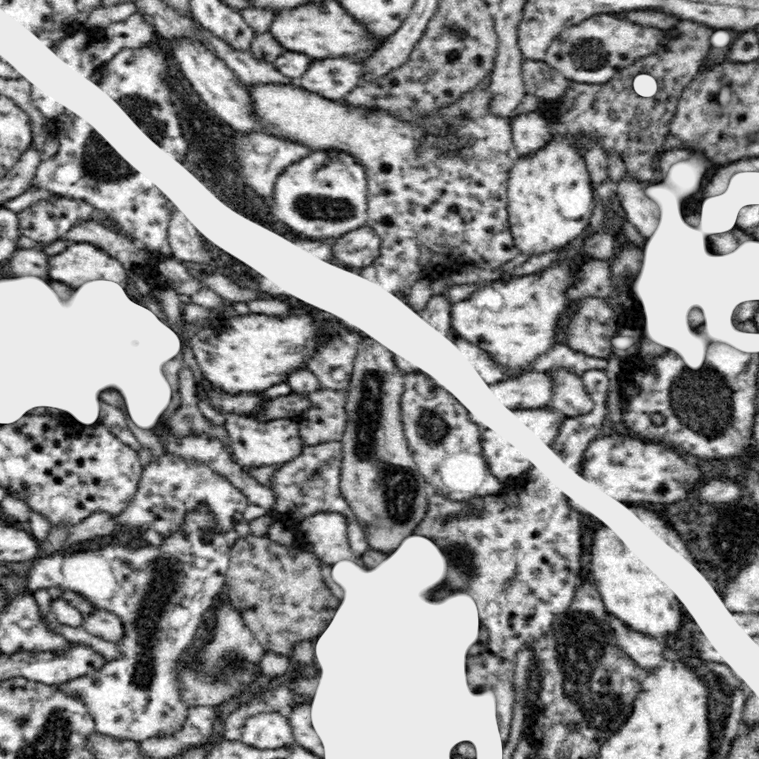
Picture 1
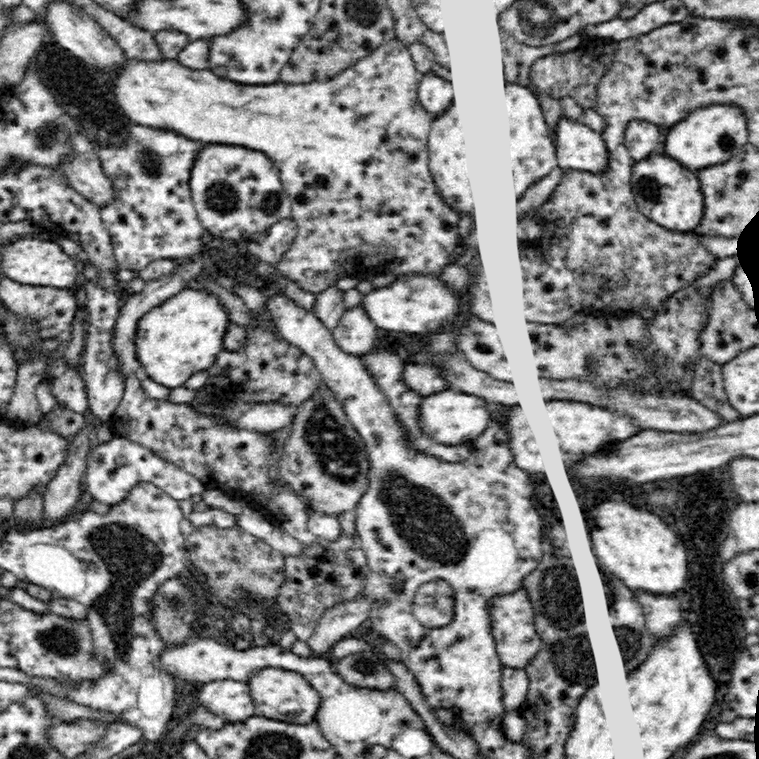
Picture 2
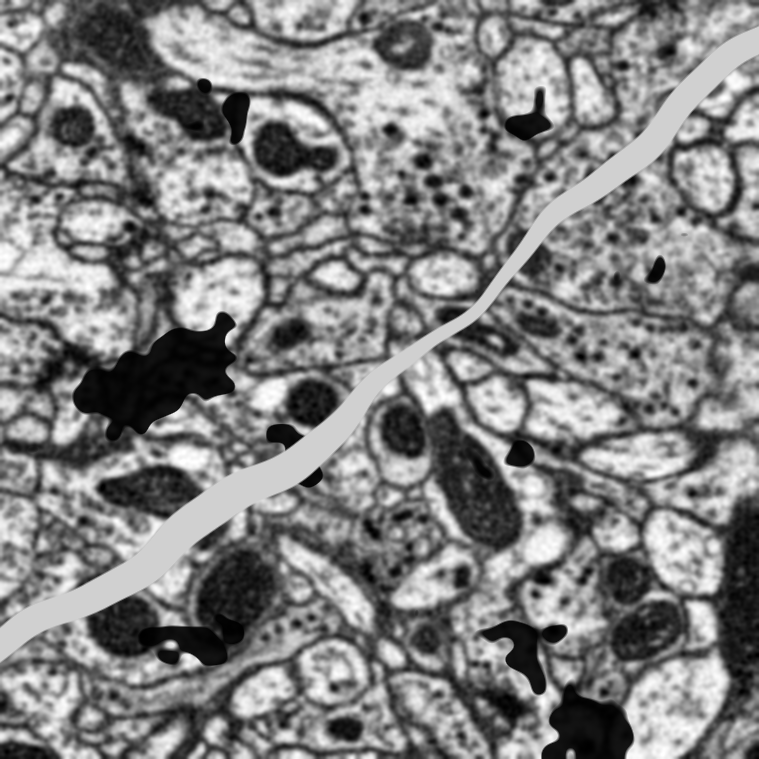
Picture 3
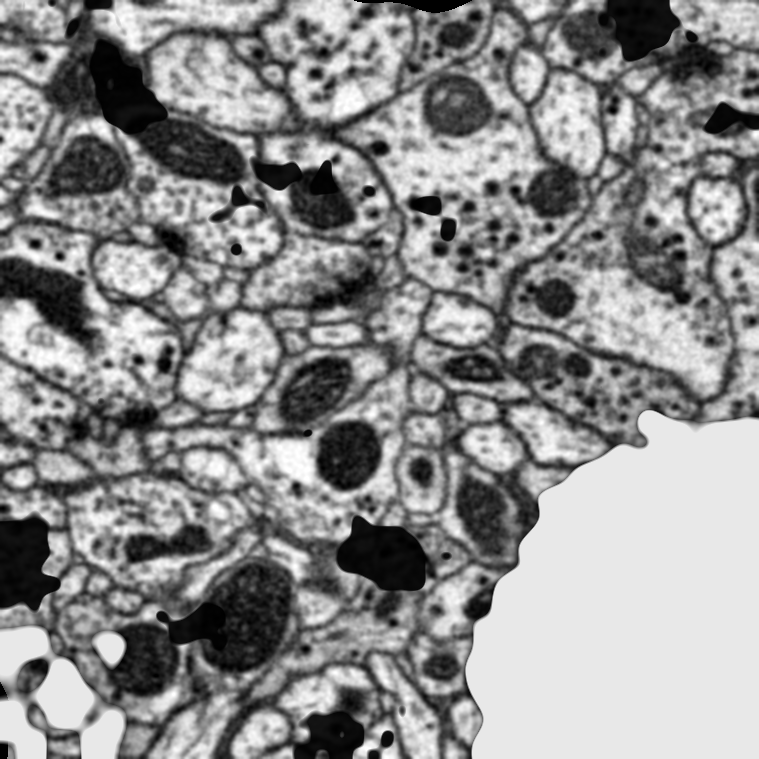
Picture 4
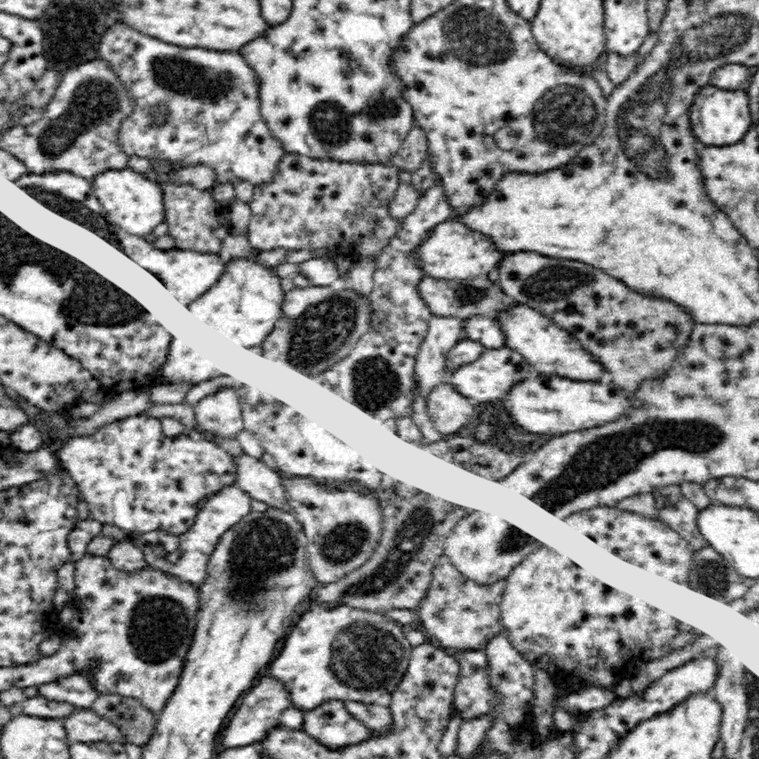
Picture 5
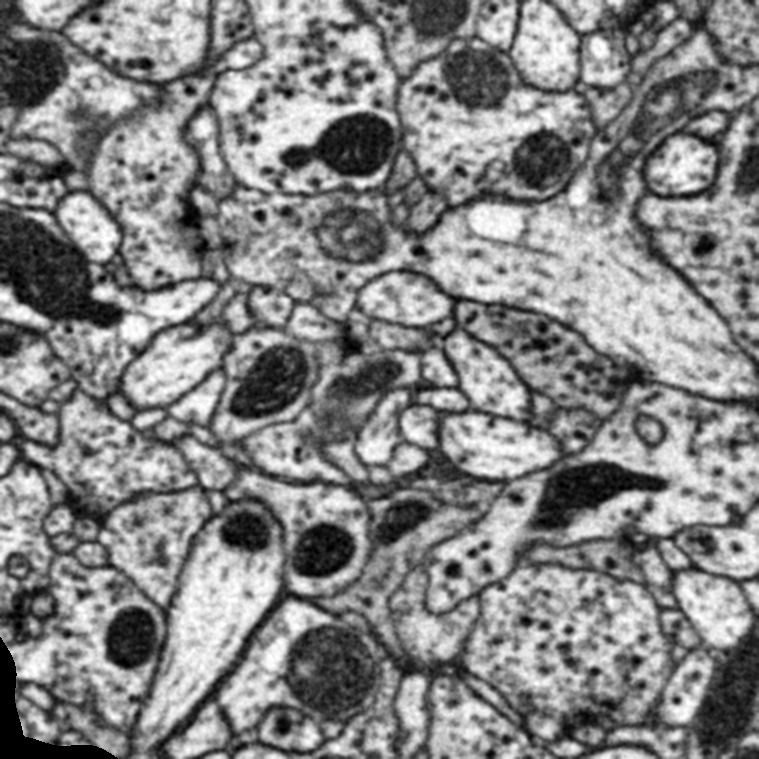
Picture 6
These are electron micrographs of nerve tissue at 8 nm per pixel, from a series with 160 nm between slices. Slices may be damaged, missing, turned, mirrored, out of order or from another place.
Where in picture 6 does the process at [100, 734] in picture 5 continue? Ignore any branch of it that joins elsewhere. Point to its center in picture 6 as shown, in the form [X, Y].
[44, 728]

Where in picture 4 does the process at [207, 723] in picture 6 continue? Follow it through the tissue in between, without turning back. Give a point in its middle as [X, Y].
[267, 727]

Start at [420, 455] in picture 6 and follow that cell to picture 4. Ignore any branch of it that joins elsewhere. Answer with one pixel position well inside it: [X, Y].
[421, 473]

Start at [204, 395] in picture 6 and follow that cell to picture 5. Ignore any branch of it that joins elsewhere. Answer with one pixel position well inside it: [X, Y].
[217, 416]

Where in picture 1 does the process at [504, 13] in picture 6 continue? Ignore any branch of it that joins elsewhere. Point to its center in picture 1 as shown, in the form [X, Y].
[530, 132]

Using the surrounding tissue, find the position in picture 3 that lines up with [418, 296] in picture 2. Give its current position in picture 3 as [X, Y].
[477, 266]

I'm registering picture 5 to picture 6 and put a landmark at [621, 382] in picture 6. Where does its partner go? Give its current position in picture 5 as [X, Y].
[657, 326]

